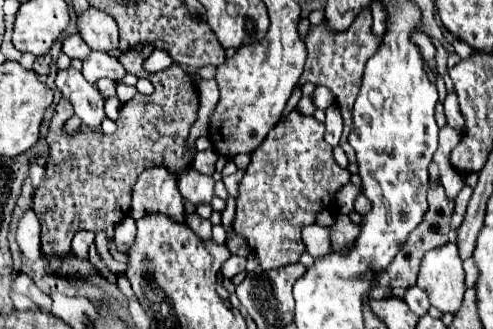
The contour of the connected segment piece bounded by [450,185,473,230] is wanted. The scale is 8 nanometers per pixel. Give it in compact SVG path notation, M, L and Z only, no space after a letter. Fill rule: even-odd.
M463 186L463 189L455 198L455 209L454 213L451 217L451 230L455 230L463 221L463 217L465 215L465 211L467 209L469 200L473 194L473 189L470 186Z

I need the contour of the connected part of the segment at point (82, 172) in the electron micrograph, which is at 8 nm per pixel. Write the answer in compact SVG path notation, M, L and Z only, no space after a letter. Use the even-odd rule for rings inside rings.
M127 51L117 59L127 73L149 79L155 85L155 93L151 97L137 93L129 99L119 111L119 119L115 121L117 131L113 135L99 131L65 133L63 127L74 110L64 97L58 102L47 131L47 175L33 195L35 213L41 221L41 247L47 255L67 255L71 251L73 235L81 229L105 231L111 239L115 225L129 213L131 189L139 173L151 165L167 165L169 169L175 169L175 173L181 173L195 155L195 149L185 147L185 139L199 109L199 91L189 73L179 65L149 73L141 65L141 51Z

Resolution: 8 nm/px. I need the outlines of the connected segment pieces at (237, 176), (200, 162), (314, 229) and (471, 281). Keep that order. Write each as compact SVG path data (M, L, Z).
M237 171L237 173L229 175L229 177L223 177L223 183L225 183L231 197L237 197L237 187L241 183L241 177L243 177L243 171Z
M209 147L207 151L201 151L193 157L193 167L199 171L199 173L205 173L205 175L213 175L215 173L215 163L219 159L219 153L215 153L213 147Z
M305 225L301 229L301 239L303 239L303 245L307 249L309 255L313 257L321 257L323 253L331 251L331 241L327 239L327 227L321 227L321 225Z
M473 259L465 261L463 269L465 269L465 289L471 289L475 285L475 279L477 279L477 267L475 267Z

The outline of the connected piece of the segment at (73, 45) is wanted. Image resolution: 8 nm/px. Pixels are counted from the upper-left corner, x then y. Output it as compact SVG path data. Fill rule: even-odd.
M77 33L65 37L61 49L63 49L65 55L69 55L69 57L77 57L77 59L85 59L85 57L91 53L89 45L87 45L87 43L77 35Z

